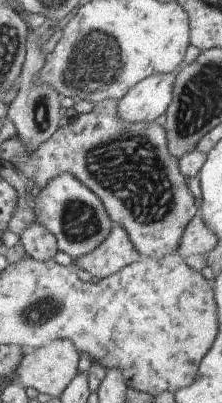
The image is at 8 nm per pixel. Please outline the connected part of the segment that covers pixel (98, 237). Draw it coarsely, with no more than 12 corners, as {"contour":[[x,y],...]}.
{"contour":[[62,172],[33,218],[74,260],[106,240],[111,220],[78,178]]}

